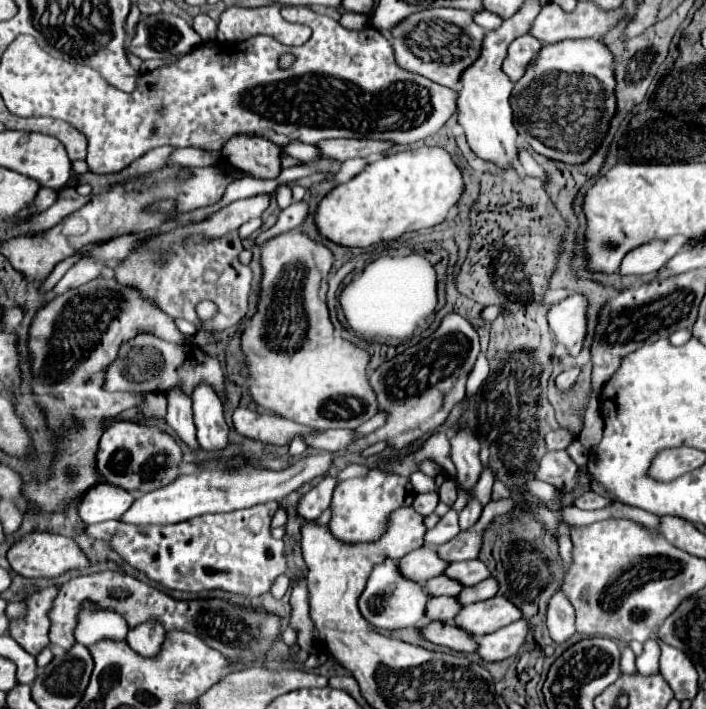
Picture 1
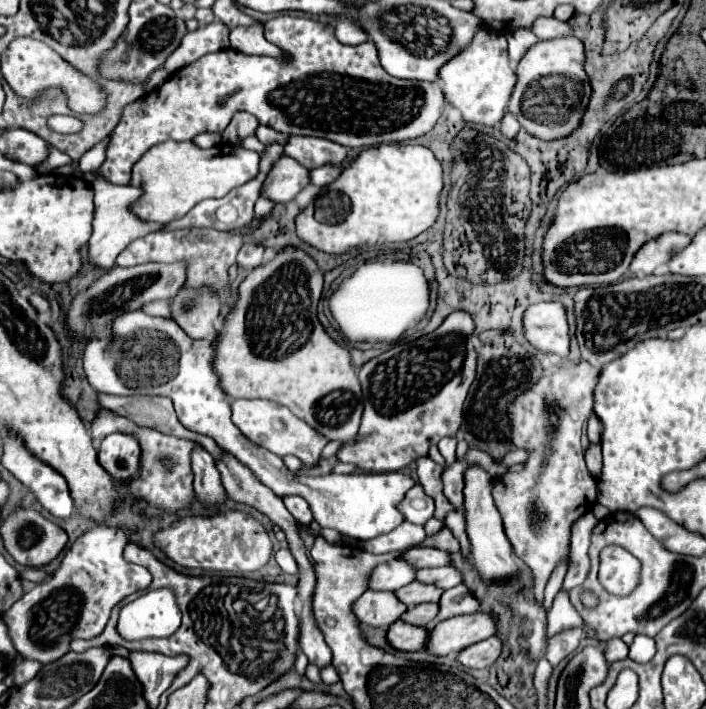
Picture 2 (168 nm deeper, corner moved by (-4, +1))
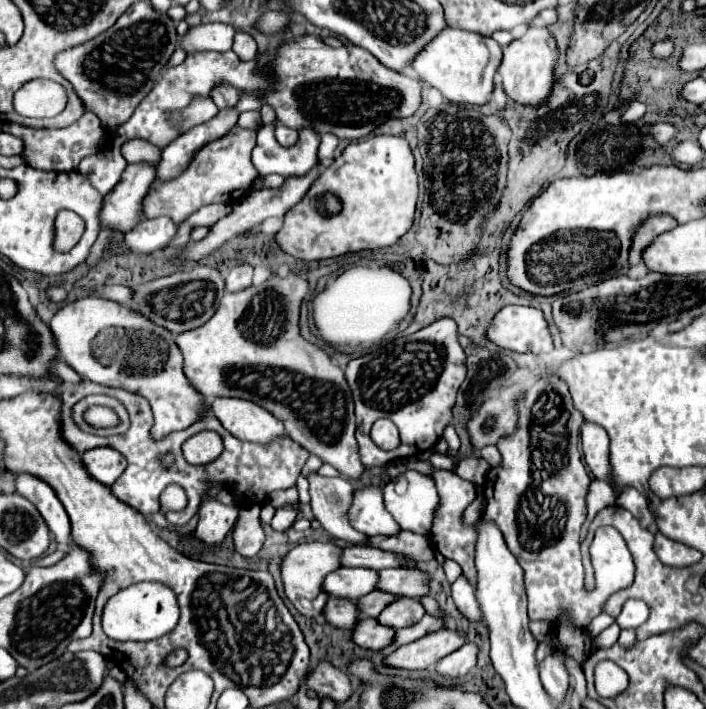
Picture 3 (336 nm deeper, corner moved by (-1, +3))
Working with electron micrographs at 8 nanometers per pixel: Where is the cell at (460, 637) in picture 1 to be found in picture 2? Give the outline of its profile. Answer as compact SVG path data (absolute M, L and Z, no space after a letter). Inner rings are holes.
M396 621L396 625L392 625L388 629L390 645L394 649L400 649L400 651L426 649L428 637L430 637L430 631L426 627L414 627L414 625L404 623L404 621Z

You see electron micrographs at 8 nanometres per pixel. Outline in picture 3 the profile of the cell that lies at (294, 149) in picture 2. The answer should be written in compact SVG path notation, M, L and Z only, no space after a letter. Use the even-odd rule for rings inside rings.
M279 123L277 129L275 129L275 137L277 137L277 141L279 141L283 147L291 147L291 145L297 143L299 133L297 133L295 129L289 129L289 127L285 127L283 123Z

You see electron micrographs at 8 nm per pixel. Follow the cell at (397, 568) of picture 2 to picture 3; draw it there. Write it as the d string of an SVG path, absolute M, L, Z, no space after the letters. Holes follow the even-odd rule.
M339 567L323 579L323 591L329 597L339 599L357 599L375 589L375 571L371 569L351 569Z

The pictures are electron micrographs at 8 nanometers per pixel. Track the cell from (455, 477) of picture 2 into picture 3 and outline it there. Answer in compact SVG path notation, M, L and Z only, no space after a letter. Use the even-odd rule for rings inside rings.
M435 449L431 451L429 461L431 461L431 465L433 465L435 469L447 469L447 471L453 471L453 469L455 469L453 461L451 461L445 453L439 453L439 451L435 451Z

